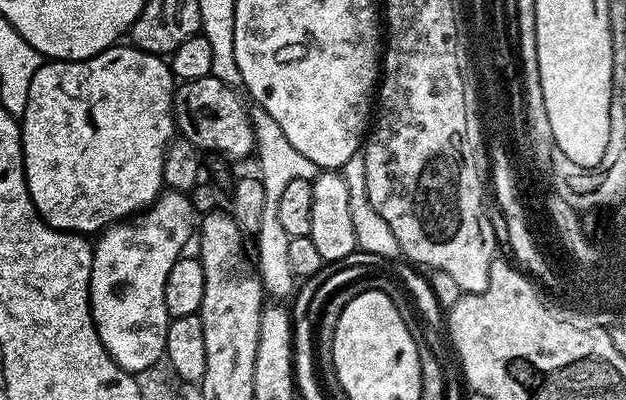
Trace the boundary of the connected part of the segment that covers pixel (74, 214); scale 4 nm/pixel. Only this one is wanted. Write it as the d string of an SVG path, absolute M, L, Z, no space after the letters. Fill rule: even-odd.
M120 42L114 48L107 48L88 60L53 60L44 62L33 74L33 82L29 82L29 102L25 106L25 114L21 117L23 133L23 169L27 171L27 189L45 223L52 228L74 230L80 234L102 233L104 228L111 227L148 208L155 197L164 191L163 159L165 150L177 135L175 126L175 89L177 81L171 72L171 65L164 57L146 52L127 42Z

